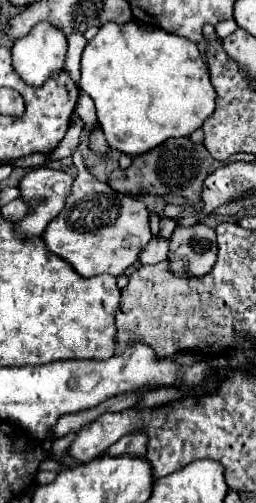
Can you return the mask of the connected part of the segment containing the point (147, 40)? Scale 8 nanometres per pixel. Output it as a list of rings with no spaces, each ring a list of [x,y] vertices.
[[[139,22],[103,24],[99,28],[83,50],[79,88],[95,102],[97,120],[109,146],[129,156],[145,154],[169,138],[191,136],[215,110],[215,90],[209,80],[209,68],[201,60],[197,46],[187,38]]]

